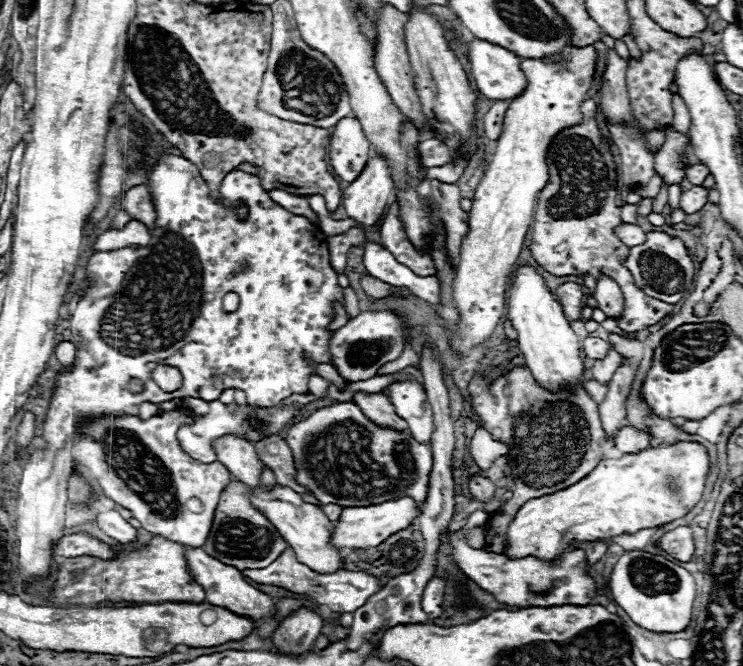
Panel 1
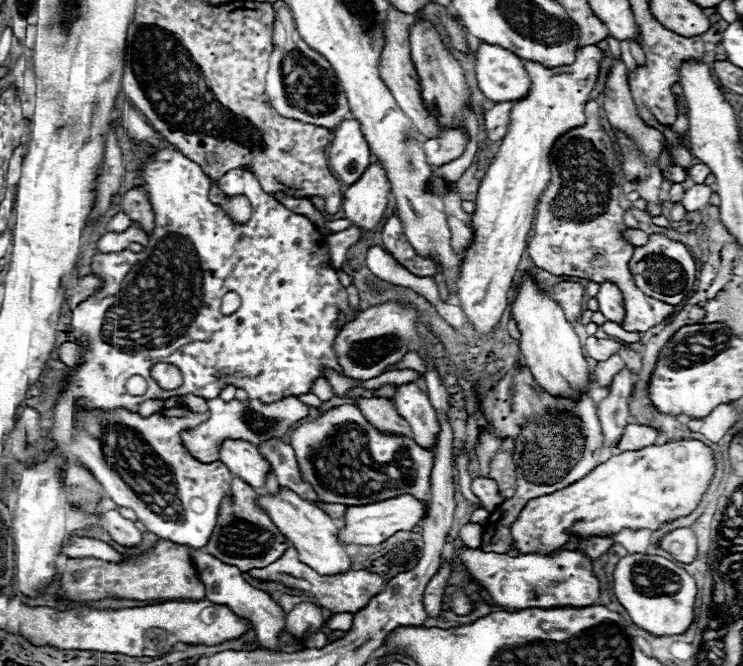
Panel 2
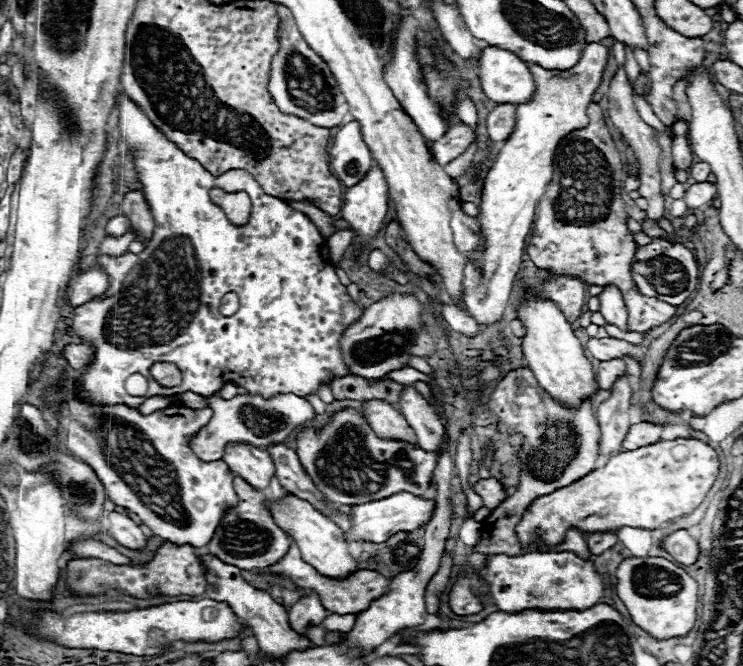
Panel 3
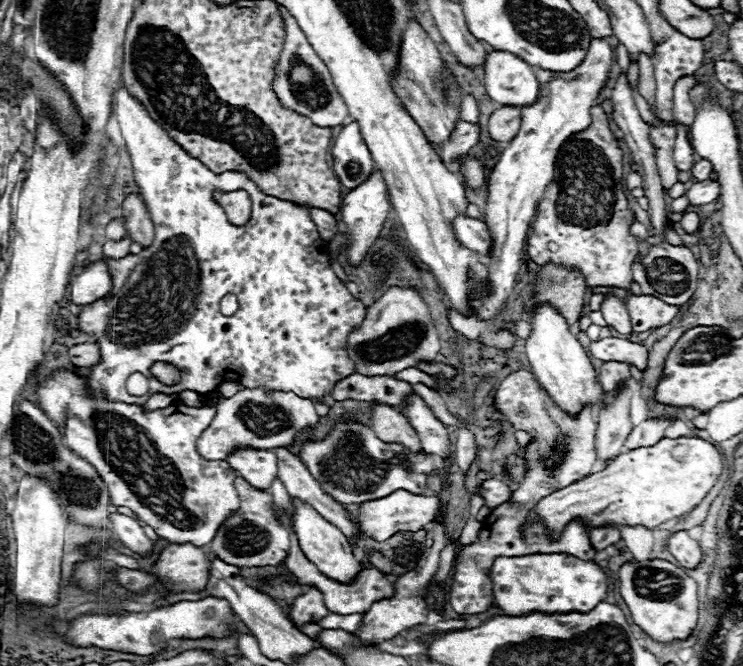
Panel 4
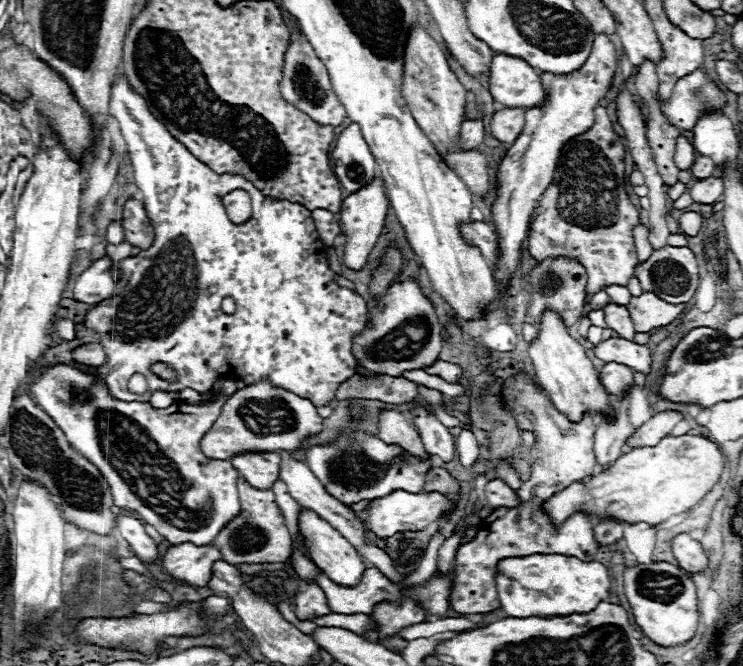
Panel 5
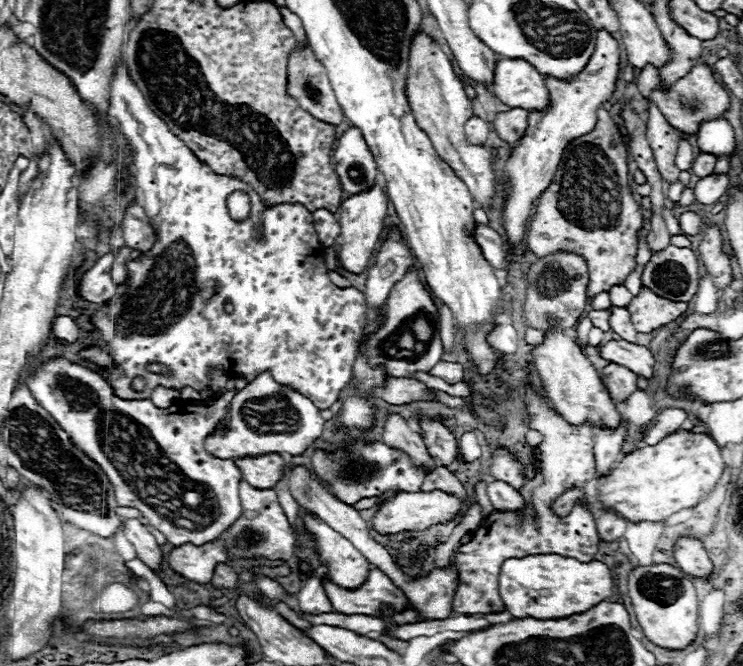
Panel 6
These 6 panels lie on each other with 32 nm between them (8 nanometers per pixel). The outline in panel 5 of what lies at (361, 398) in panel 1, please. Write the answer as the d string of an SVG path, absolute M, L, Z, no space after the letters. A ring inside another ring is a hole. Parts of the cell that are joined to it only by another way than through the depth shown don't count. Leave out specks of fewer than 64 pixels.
M384 410L380 414L380 434L378 436L380 440L388 444L402 446L416 458L422 458L422 460L428 458L428 452L424 450L420 434L410 426L410 422L400 412Z

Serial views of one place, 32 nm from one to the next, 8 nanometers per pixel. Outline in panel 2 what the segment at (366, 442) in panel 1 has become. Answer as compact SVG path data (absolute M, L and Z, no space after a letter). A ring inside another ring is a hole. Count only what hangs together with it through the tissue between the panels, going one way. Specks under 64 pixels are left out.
M344 404L334 410L328 410L326 414L322 414L316 420L300 424L296 430L292 430L290 444L296 452L296 460L298 460L304 480L308 480L312 484L312 488L318 492L322 502L360 506L360 504L388 500L388 498L394 498L400 494L412 494L418 500L428 498L434 454L430 450L418 446L410 438L384 436L384 434L376 432L356 406Z

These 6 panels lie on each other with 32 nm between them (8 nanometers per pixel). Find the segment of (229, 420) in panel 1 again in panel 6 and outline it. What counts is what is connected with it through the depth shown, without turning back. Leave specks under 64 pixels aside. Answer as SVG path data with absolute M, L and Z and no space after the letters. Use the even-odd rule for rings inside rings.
M264 372L260 374L260 378L252 380L244 390L240 390L232 404L230 404L230 424L228 430L224 434L216 432L210 438L206 438L206 450L218 458L244 458L244 456L262 456L262 454L302 454L308 446L314 444L316 438L322 436L324 430L324 418L320 416L320 408L316 408L316 404L306 398L304 394L300 394L298 390L278 384L272 374Z

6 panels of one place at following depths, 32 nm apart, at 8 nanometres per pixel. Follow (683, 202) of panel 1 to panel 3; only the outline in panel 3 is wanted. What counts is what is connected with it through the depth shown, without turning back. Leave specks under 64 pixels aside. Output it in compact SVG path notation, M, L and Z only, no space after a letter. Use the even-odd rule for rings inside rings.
M696 182L694 186L690 186L684 194L684 200L688 204L688 208L702 208L706 204L712 202L712 198L718 194L716 184L710 182Z

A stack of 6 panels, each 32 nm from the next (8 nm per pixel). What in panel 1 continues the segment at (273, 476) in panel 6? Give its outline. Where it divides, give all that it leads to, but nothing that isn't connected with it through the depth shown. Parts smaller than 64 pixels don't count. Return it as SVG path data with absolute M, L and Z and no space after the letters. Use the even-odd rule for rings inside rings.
M224 436L214 442L214 450L218 460L230 470L230 474L248 484L250 488L260 486L260 474L266 468L264 462L258 458L254 444L234 438L234 436Z

